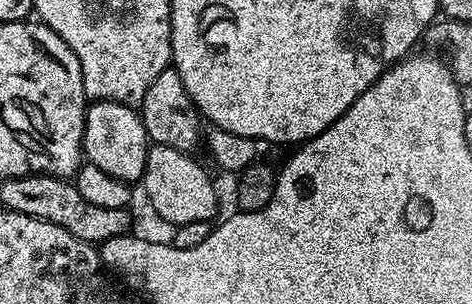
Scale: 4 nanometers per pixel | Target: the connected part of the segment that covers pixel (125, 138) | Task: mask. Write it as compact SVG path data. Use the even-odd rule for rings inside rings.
M94 100L85 109L85 133L81 147L84 159L103 170L104 174L117 180L134 182L133 180L140 181L144 177L151 141L137 108L129 108L110 100Z

